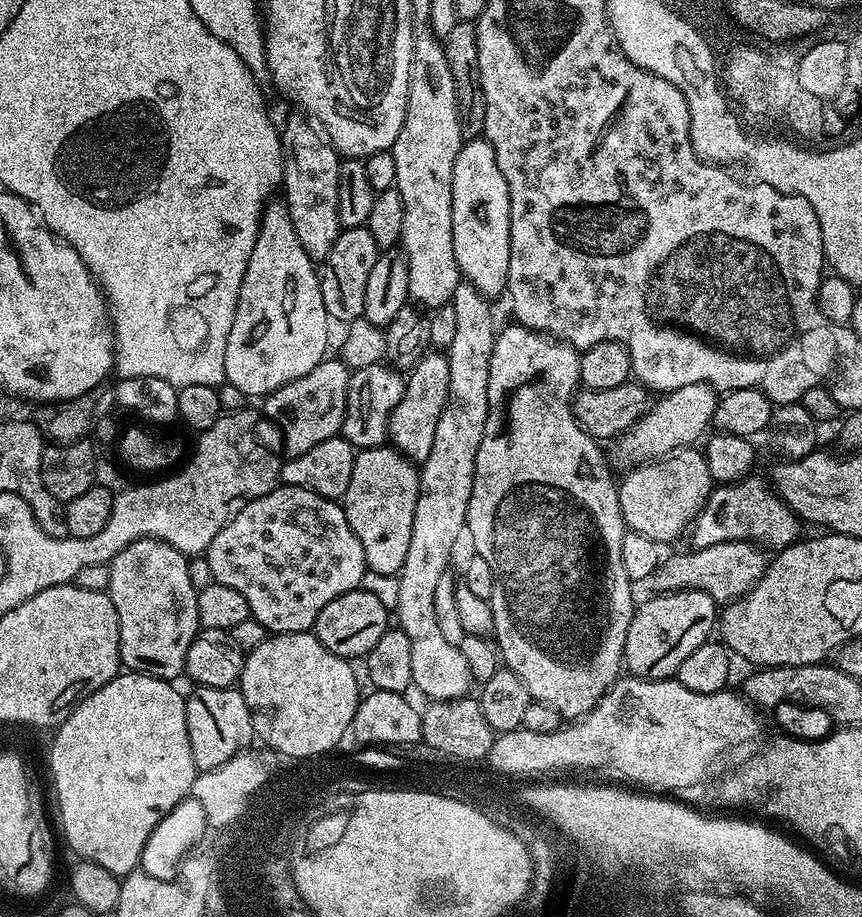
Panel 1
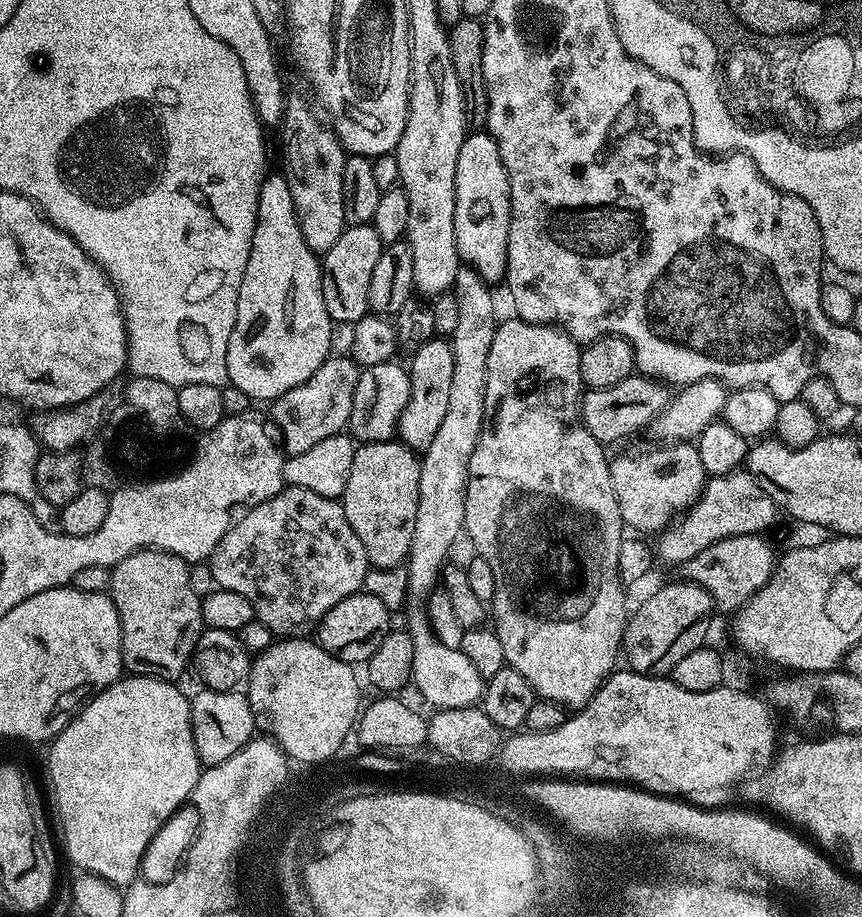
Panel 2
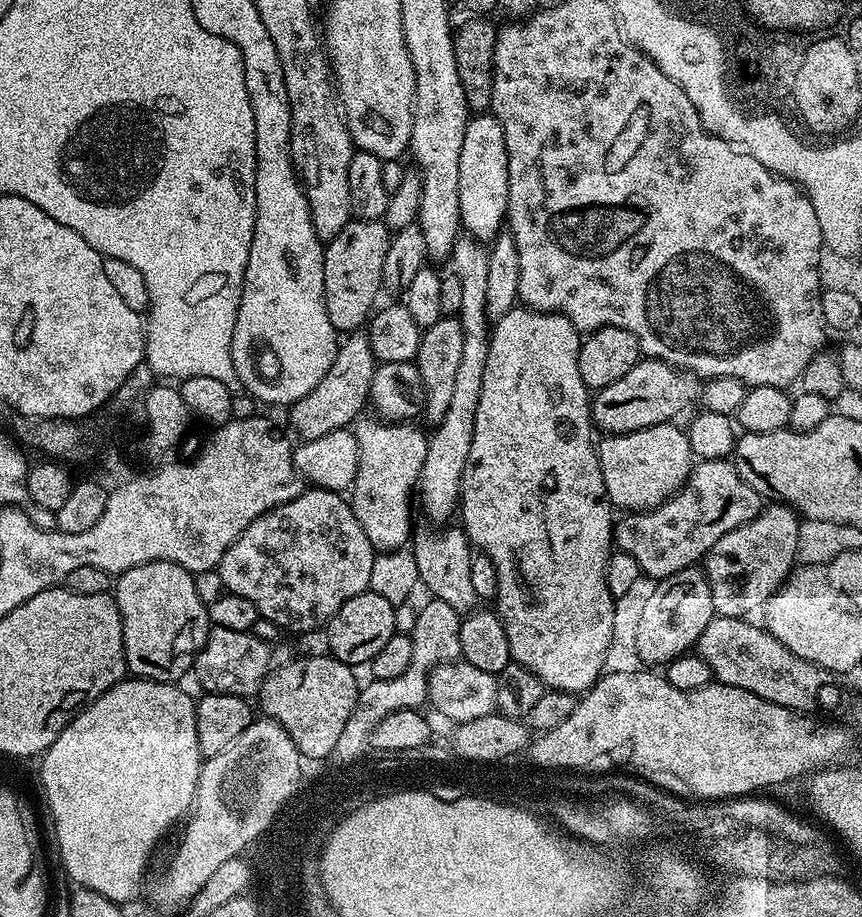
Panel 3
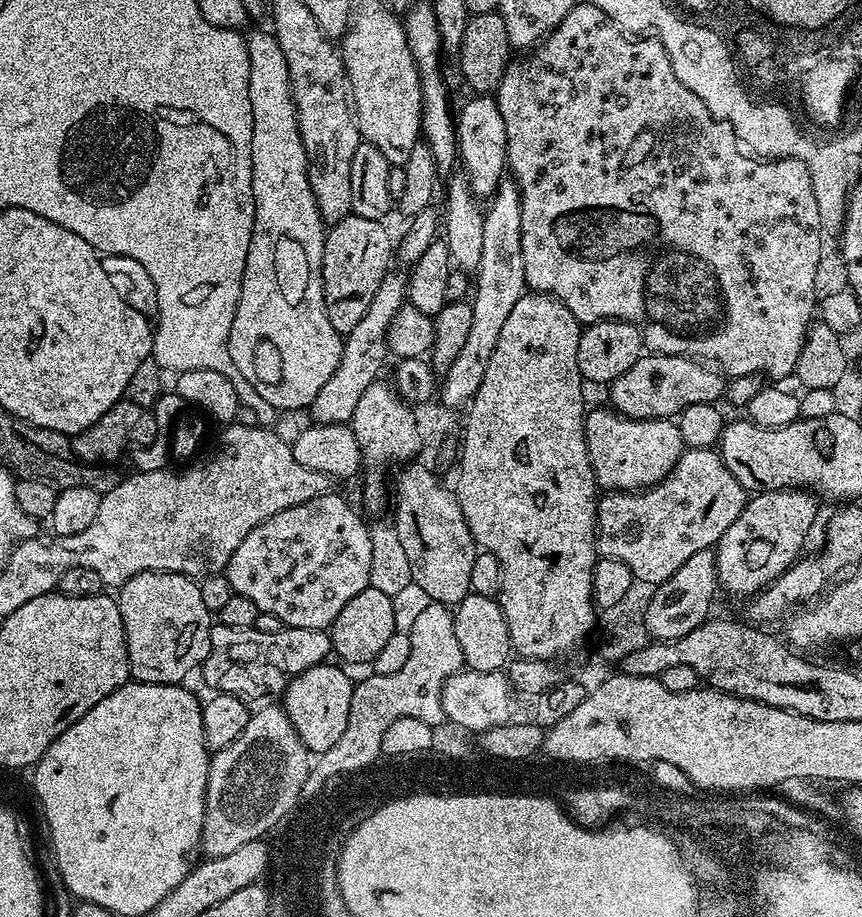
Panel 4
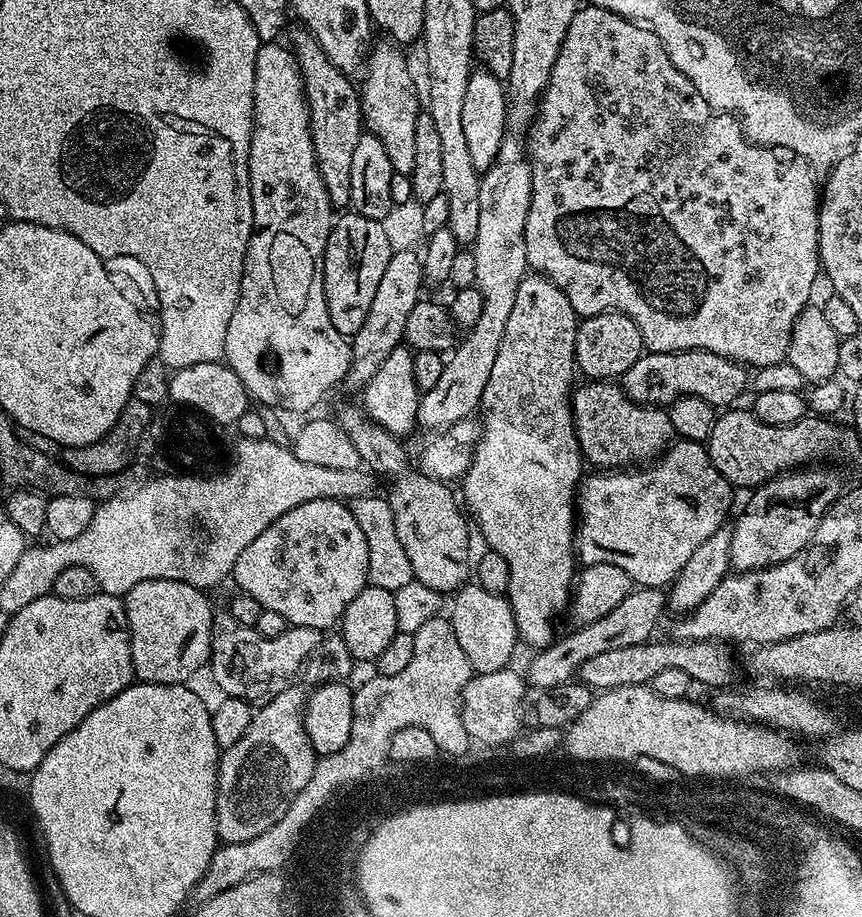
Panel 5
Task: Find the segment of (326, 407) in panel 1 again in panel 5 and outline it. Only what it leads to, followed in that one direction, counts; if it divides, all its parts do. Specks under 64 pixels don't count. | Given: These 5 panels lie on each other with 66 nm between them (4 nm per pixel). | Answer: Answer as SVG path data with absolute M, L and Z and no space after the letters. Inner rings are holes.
M413 250L393 252L390 262L386 262L386 270L378 282L378 291L374 293L374 302L370 302L370 310L366 314L366 322L362 322L362 330L351 337L352 365L348 368L347 387L363 389L365 384L378 374L378 366L390 358L394 349L401 347L406 330L406 322L410 319L410 310L422 299L420 287L425 287L424 266L421 257Z

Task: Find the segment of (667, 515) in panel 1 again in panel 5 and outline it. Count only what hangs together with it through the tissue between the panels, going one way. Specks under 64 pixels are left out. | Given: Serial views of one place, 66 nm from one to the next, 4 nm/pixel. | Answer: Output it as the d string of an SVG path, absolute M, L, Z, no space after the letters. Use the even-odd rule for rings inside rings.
M584 382L581 388L579 385L572 394L572 417L576 419L580 455L596 470L647 465L674 440L667 411L660 406L636 404L616 382Z

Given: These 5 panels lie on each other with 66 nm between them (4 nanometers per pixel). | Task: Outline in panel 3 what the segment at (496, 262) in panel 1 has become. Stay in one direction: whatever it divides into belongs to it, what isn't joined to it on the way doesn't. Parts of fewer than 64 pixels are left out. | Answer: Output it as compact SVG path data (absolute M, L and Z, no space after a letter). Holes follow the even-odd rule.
M476 114L468 121L462 138L462 155L458 157L458 202L463 231L477 240L491 242L505 227L508 215L508 155L502 126L494 115Z

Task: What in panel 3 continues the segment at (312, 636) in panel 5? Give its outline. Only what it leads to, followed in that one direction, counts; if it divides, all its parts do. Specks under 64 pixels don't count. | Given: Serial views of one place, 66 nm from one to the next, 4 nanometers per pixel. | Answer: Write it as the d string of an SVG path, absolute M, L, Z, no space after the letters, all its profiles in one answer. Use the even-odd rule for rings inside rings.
M211 627L206 642L192 663L192 672L205 693L226 694L252 698L259 693L273 663L271 645L249 632Z

